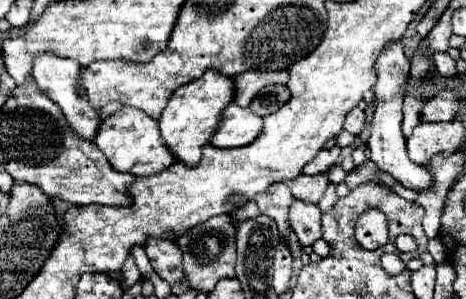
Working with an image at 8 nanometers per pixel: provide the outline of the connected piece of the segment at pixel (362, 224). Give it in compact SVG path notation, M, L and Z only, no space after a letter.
M370 209L356 223L356 239L362 247L378 249L388 241L388 221L382 211Z

